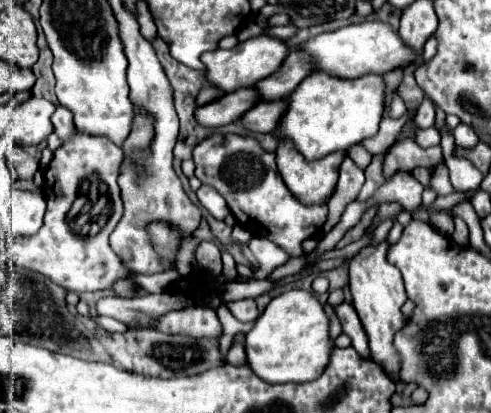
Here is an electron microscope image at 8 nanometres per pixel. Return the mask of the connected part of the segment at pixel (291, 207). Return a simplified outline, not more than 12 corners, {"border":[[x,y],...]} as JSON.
{"border":[[212,134],[196,178],[290,258],[328,206],[302,206],[254,138]]}

